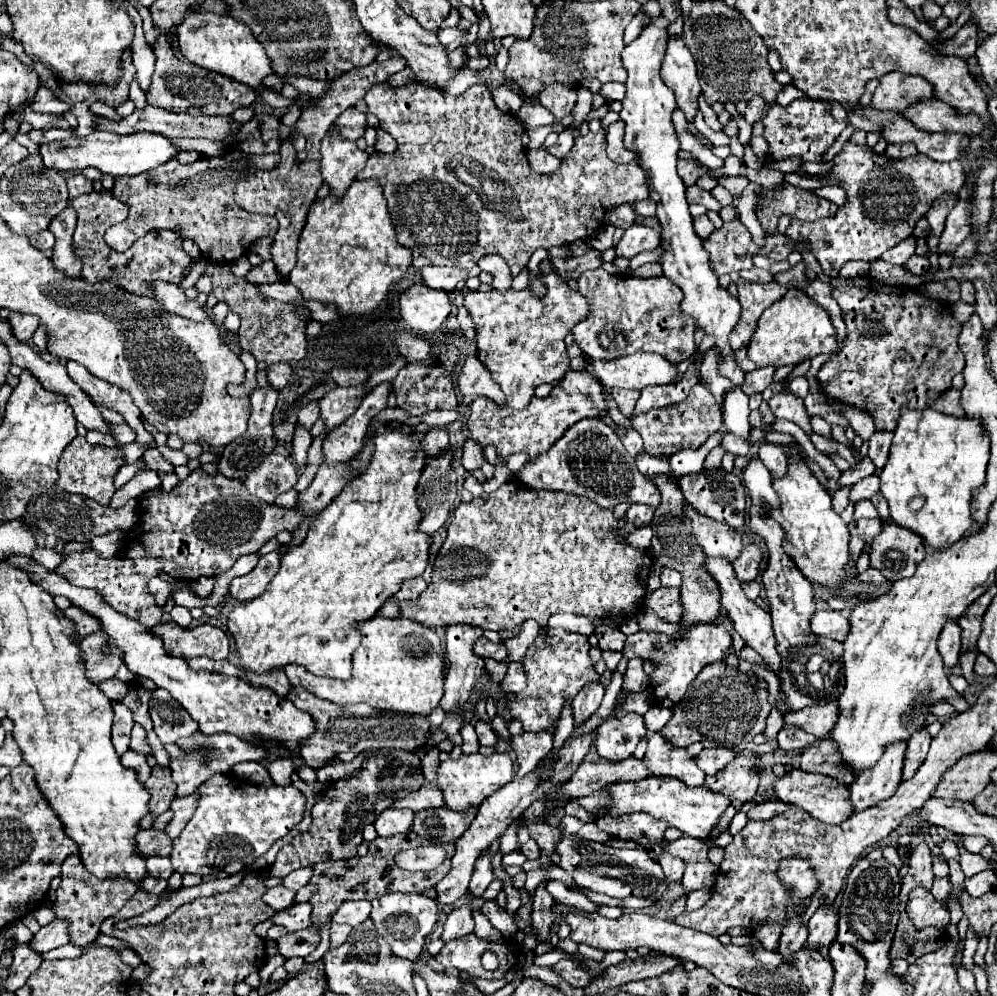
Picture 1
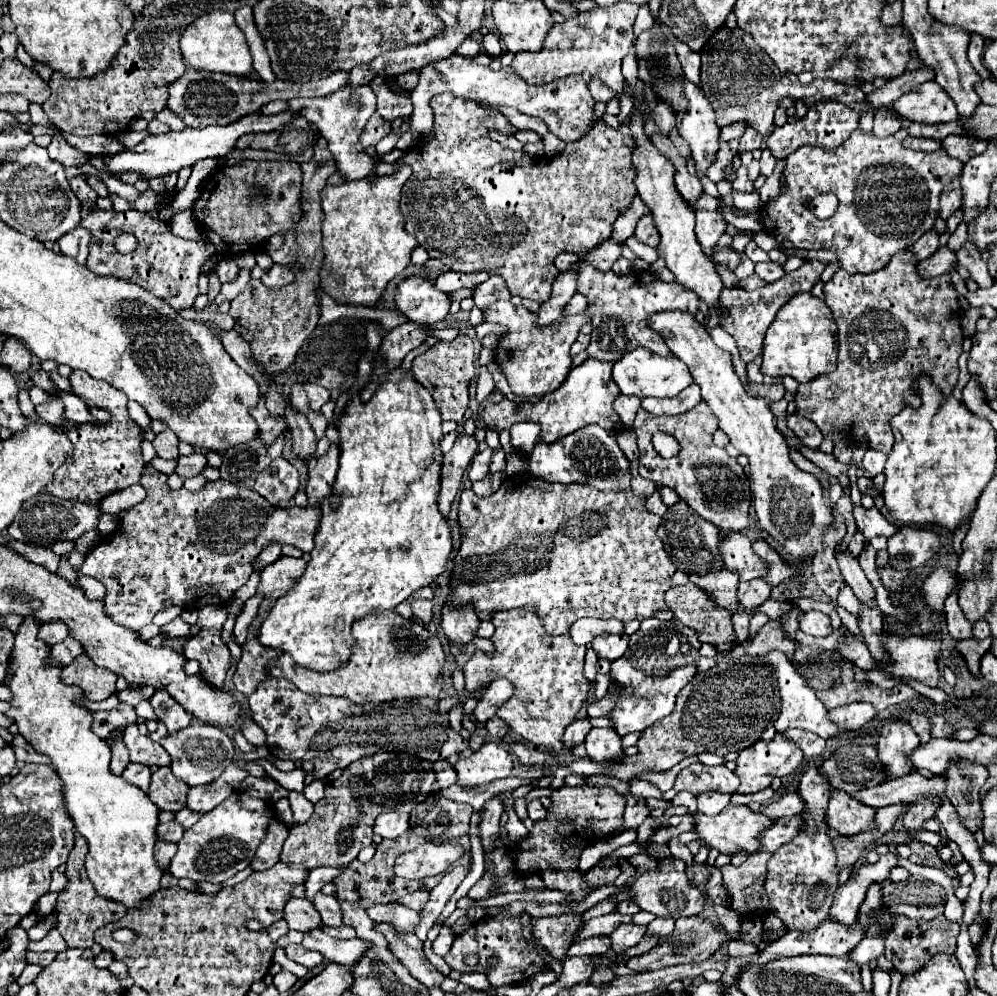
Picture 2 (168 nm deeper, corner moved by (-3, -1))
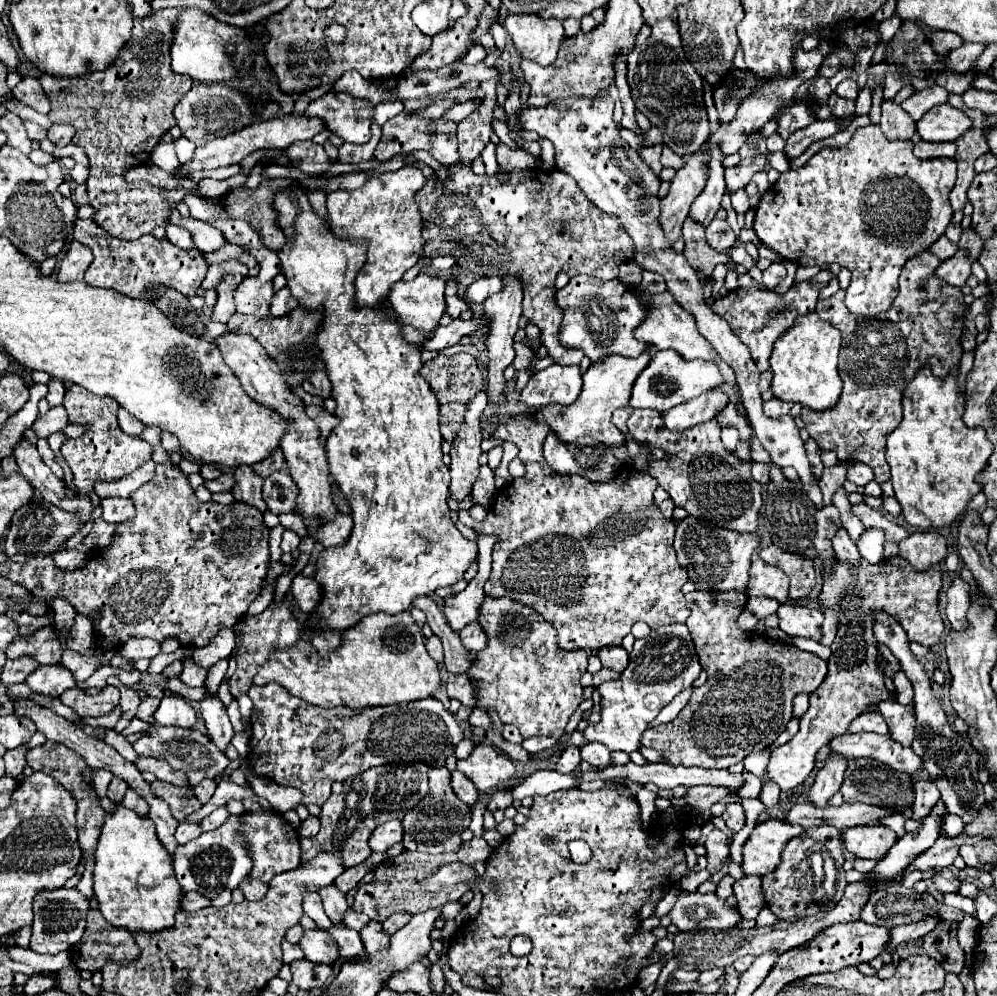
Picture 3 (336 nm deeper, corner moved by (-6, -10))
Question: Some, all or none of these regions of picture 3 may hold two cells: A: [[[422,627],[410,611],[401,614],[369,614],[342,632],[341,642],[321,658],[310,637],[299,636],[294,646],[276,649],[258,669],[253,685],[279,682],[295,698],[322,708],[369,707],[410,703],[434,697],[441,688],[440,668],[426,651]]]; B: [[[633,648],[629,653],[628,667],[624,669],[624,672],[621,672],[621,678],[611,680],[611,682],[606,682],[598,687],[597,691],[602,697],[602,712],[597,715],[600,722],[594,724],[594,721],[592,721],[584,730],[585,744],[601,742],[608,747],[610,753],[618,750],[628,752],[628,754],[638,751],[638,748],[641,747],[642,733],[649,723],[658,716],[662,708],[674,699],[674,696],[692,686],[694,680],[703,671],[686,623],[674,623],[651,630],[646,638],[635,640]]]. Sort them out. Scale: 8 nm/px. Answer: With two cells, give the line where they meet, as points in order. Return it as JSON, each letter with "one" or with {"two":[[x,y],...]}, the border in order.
{"A":"one","B":"one"}

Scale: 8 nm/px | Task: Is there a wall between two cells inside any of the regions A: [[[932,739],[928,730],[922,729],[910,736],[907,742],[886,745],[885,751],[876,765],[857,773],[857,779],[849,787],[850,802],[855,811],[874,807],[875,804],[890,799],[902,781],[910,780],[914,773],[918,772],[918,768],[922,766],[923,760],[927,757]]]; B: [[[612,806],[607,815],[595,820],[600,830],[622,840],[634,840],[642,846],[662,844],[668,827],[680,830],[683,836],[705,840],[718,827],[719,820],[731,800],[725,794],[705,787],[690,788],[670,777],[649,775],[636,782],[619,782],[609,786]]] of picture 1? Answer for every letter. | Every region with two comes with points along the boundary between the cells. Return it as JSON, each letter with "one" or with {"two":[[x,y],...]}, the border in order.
{"A":{"two":[[907,742],[902,764],[901,778],[903,780]]},"B":{"two":[[607,815],[616,816],[644,811],[655,817],[661,817],[669,826]]}}

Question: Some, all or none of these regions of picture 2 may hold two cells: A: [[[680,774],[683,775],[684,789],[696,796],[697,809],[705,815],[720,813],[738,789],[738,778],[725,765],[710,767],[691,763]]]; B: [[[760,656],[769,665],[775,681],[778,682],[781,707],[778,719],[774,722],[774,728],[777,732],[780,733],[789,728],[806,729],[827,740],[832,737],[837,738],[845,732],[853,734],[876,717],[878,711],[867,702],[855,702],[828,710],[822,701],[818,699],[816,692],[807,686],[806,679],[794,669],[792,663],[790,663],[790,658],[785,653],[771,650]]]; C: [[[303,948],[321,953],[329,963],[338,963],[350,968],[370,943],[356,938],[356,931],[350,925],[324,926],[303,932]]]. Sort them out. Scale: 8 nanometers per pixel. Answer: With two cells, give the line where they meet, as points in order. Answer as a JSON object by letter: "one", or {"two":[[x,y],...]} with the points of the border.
{"A":{"two":[[730,794],[719,790],[707,789],[695,795]]},"B":{"two":[[828,710],[826,712],[827,717],[837,727],[845,731]]},"C":{"two":[[323,927],[325,932],[335,937],[343,939],[355,938]]}}

